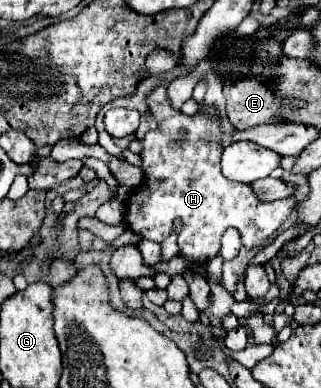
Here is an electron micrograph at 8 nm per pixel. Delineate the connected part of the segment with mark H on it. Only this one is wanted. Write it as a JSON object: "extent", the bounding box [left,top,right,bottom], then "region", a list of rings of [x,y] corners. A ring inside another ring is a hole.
{"extent":[124,81,298,265],"region":[[[162,81],[148,95],[148,109],[158,121],[158,129],[148,131],[142,139],[140,169],[144,181],[134,187],[124,201],[124,225],[138,237],[162,243],[172,233],[174,219],[182,219],[184,227],[178,235],[180,255],[192,265],[206,265],[220,253],[220,237],[228,227],[236,227],[242,233],[242,243],[248,245],[248,249],[256,249],[292,215],[298,205],[296,197],[270,203],[260,201],[250,185],[228,181],[222,175],[220,155],[226,133],[216,107],[186,115],[170,105],[168,85]],[[180,131],[188,133],[182,145],[176,143]]]}

